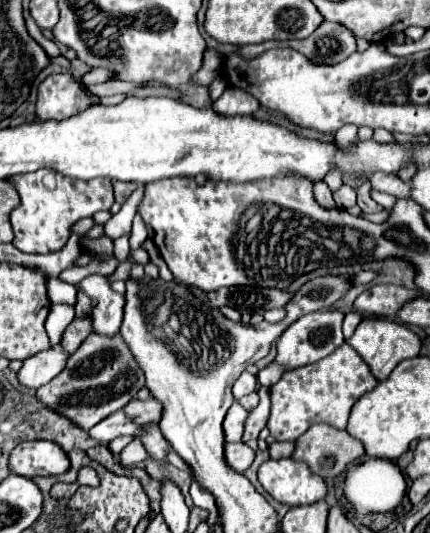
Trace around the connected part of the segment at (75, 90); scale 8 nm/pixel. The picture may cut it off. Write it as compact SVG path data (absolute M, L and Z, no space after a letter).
M52 74L38 86L36 120L70 118L88 106L86 92L70 74Z

